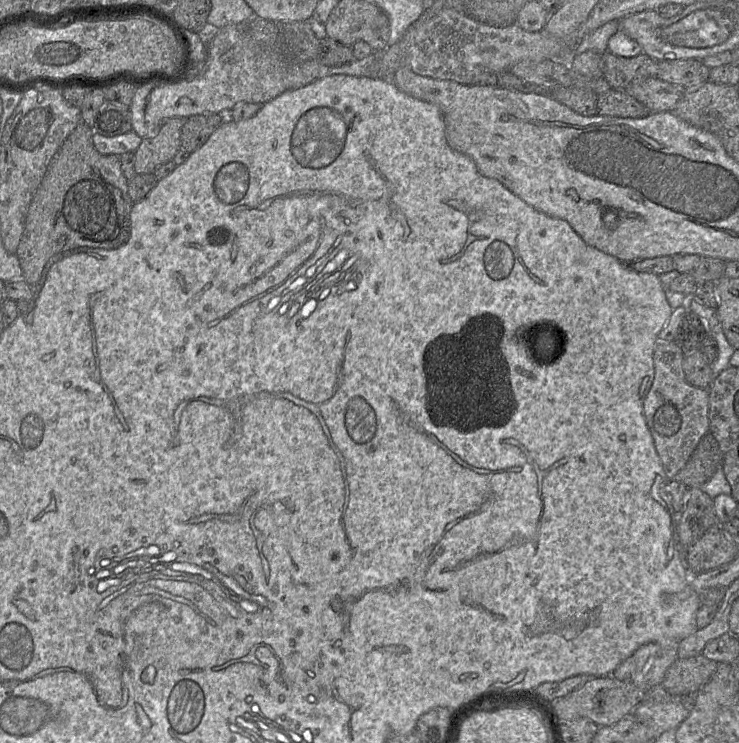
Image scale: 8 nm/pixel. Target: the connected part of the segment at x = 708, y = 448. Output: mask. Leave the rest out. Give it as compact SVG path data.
M707 433L699 442L687 464L674 477L688 488L700 488L722 464L722 452L717 440Z

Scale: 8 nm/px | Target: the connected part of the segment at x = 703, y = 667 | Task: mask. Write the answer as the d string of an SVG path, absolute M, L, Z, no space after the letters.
M702 654L677 658L666 671L660 686L671 695L695 694L711 679L718 665Z

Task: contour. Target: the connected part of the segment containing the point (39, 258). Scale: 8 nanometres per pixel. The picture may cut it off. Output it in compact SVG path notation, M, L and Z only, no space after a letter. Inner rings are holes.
M80 121L52 158L30 203L16 251L23 272L22 279L30 286L38 284L46 263L63 250L79 246L114 250L130 239L133 202L128 195L128 180L122 172L120 158L99 153L94 147L92 136L92 128Z

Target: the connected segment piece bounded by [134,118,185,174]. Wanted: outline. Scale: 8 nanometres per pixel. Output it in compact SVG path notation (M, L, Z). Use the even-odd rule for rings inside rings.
M183 118L165 121L157 133L142 139L134 152L136 174L150 174L160 165L172 161L181 147L181 130L185 123Z

